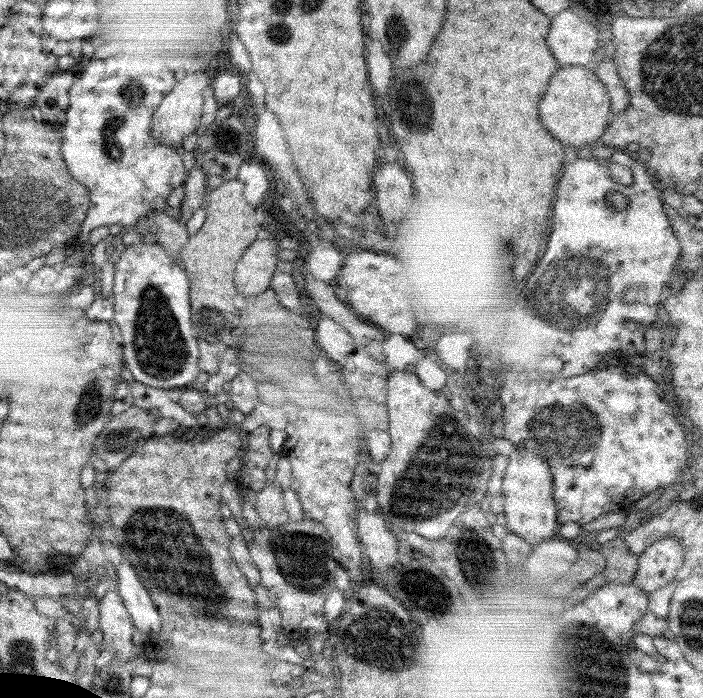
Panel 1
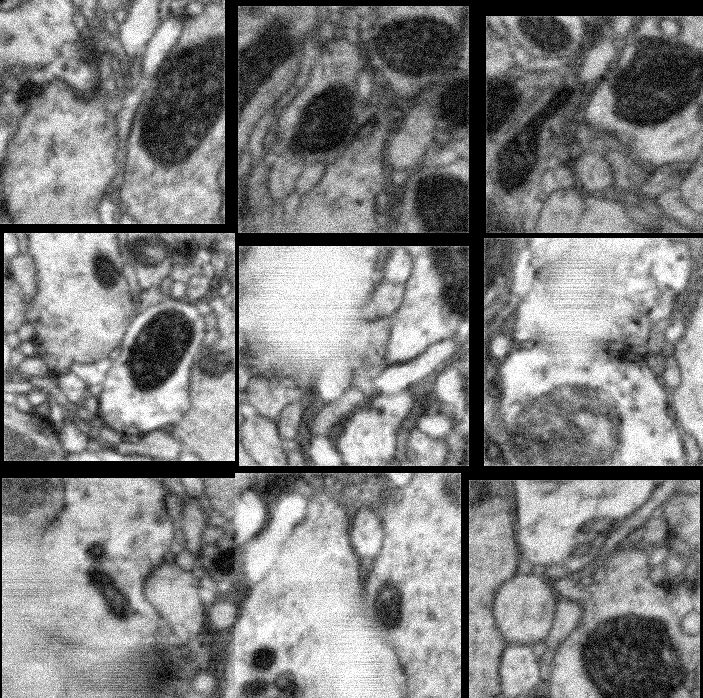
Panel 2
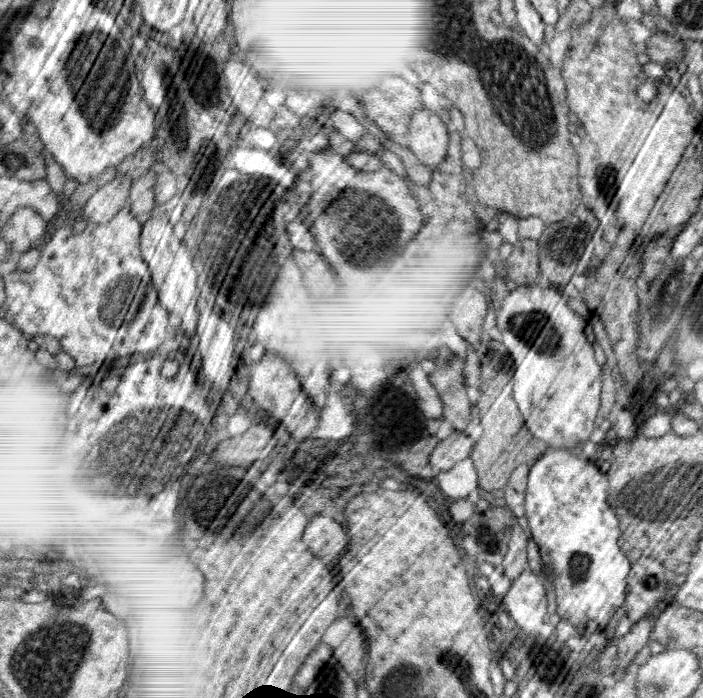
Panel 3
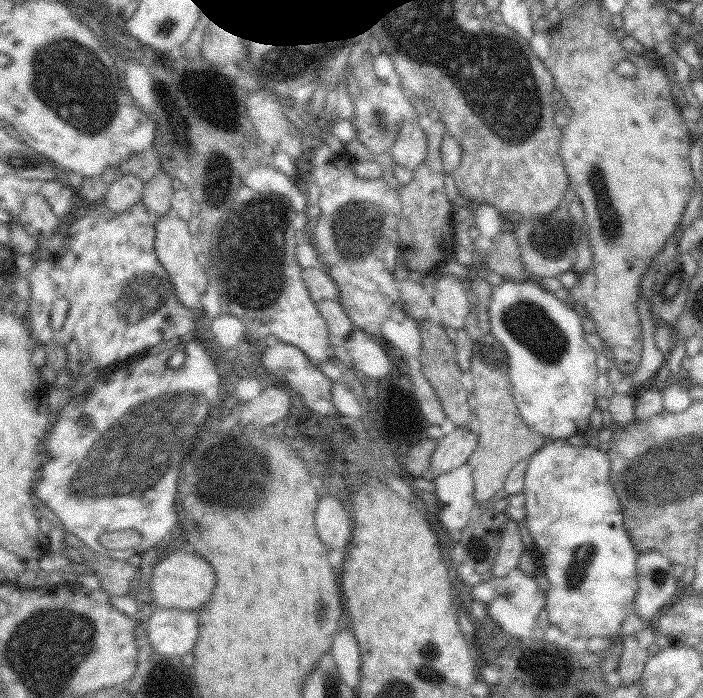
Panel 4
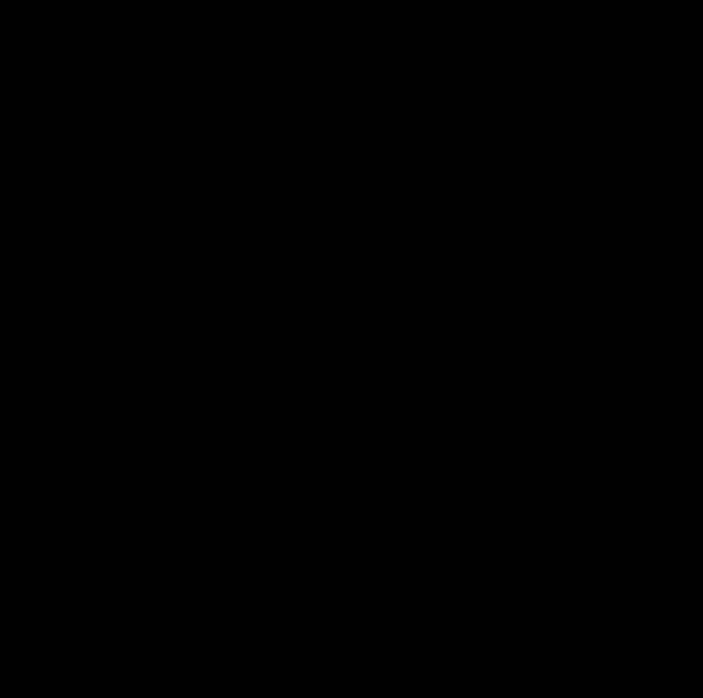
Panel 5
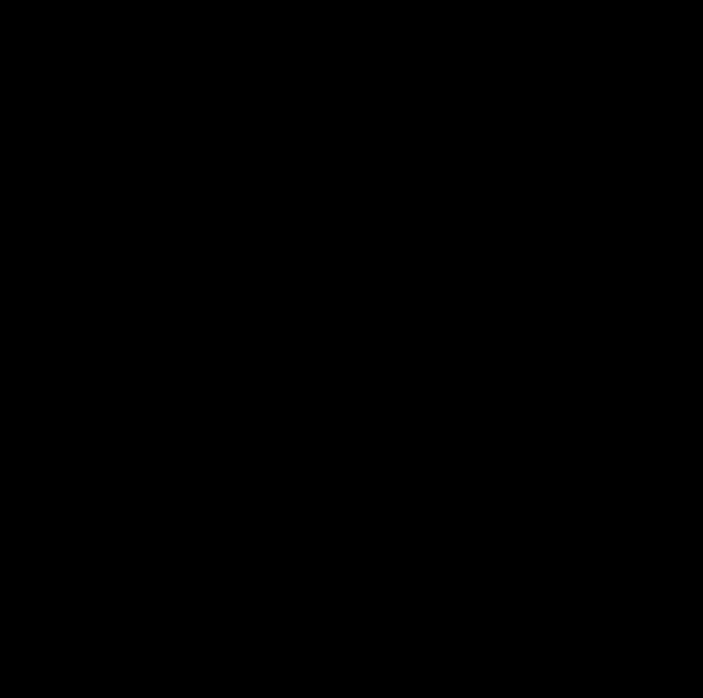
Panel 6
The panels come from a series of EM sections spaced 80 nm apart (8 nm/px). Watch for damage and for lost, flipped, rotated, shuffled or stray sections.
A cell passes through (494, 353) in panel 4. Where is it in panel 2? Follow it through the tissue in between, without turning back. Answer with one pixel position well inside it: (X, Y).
(211, 430)

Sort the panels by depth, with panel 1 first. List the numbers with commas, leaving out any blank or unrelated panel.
1, 2, 4, 3

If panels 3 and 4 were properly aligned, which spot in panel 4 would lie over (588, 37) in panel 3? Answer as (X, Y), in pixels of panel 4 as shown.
(571, 13)

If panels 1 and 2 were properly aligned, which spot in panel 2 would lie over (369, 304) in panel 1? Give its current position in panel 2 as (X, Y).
(360, 425)

